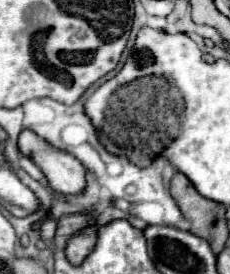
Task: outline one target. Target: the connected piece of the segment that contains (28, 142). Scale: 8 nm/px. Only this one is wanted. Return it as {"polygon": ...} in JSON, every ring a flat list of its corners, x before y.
{"polygon":[[23,130,19,136,19,150,29,156,49,178,53,190,63,194,83,194,85,192,85,168,71,154,61,150,51,150,39,136]]}

